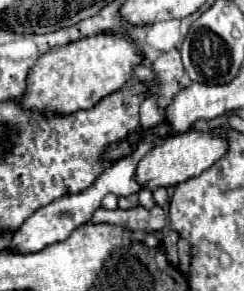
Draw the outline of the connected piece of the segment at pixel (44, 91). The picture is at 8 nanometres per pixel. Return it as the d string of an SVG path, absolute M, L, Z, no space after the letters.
M98 33L82 37L44 53L28 75L22 105L28 109L50 113L74 113L94 107L102 97L118 91L142 63L142 51L128 33Z

